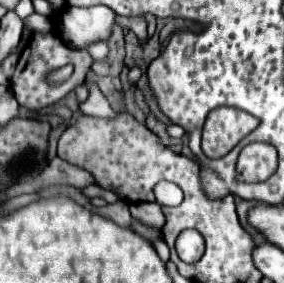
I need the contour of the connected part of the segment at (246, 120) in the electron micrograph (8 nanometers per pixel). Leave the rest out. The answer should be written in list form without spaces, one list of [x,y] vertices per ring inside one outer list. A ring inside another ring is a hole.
[[[217,107],[205,121],[203,127],[203,151],[207,157],[223,157],[229,149],[233,149],[245,135],[259,125],[259,119],[233,109],[233,107]]]

